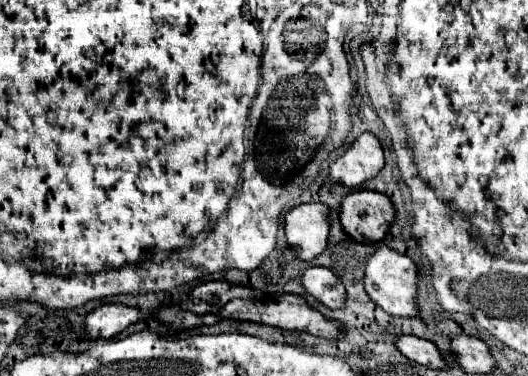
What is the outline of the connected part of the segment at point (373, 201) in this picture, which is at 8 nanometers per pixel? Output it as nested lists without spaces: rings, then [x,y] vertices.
[[[355,190],[343,198],[341,226],[357,242],[377,244],[395,220],[393,202],[379,192]]]

